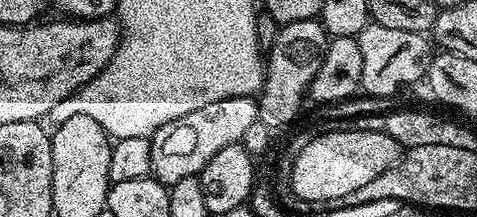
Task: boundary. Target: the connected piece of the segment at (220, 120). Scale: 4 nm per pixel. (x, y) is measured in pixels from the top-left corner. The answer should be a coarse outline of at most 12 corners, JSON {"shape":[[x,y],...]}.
{"shape":[[230,96],[151,135],[151,173],[170,188],[199,175],[259,121]]}

